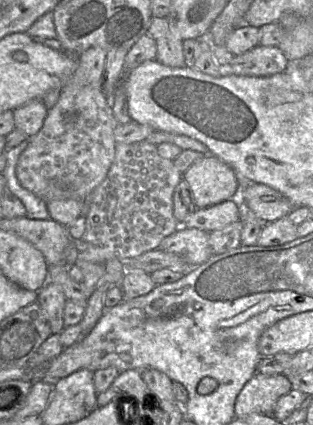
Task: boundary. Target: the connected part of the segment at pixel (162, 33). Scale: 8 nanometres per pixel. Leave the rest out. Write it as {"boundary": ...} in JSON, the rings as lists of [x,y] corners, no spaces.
{"boundary":[[[153,17],[147,30],[157,44],[156,60],[169,67],[184,67],[188,63],[183,55],[183,40],[170,27],[167,18]]]}

